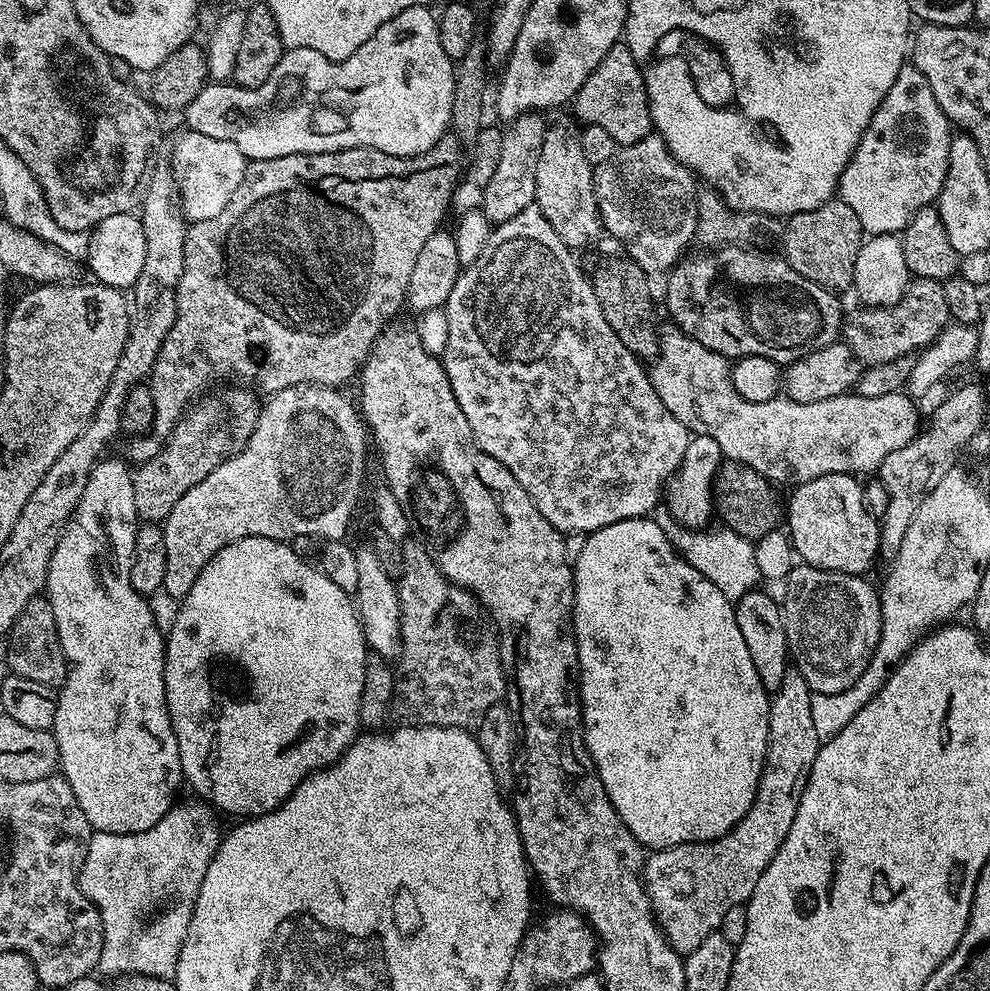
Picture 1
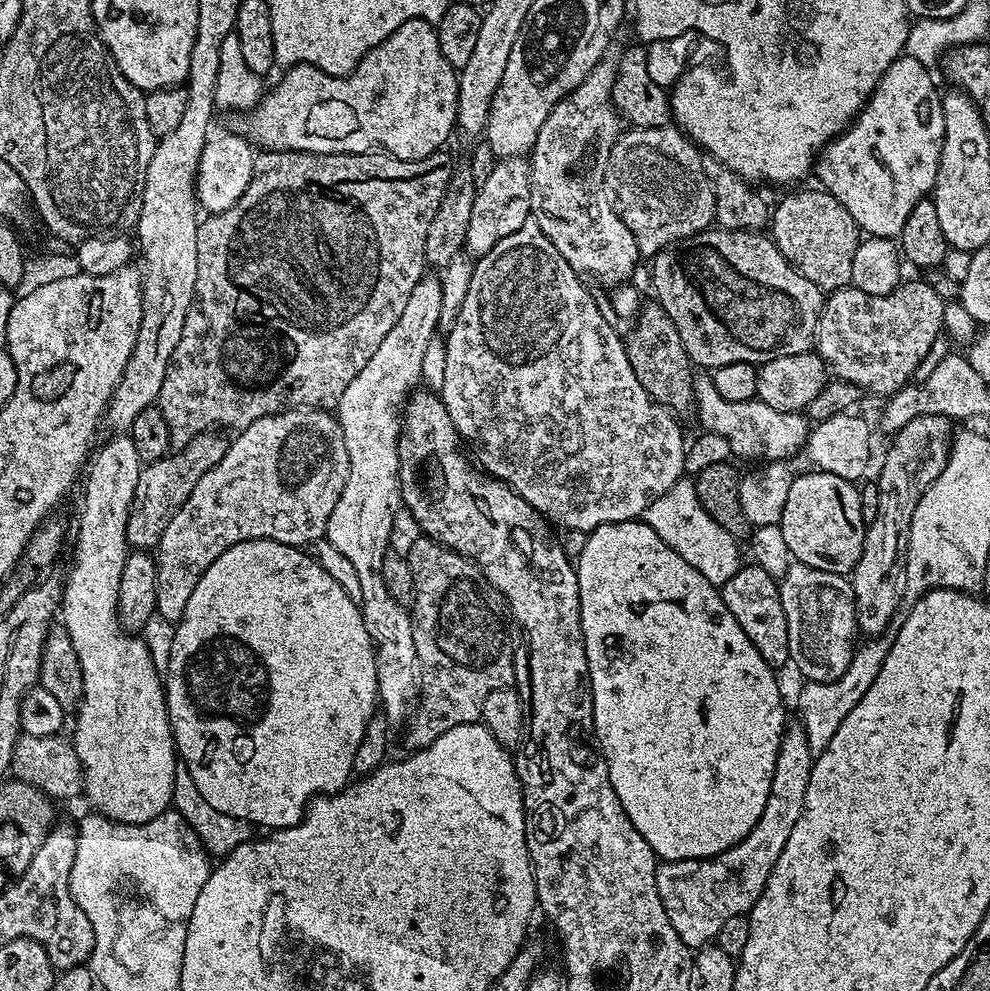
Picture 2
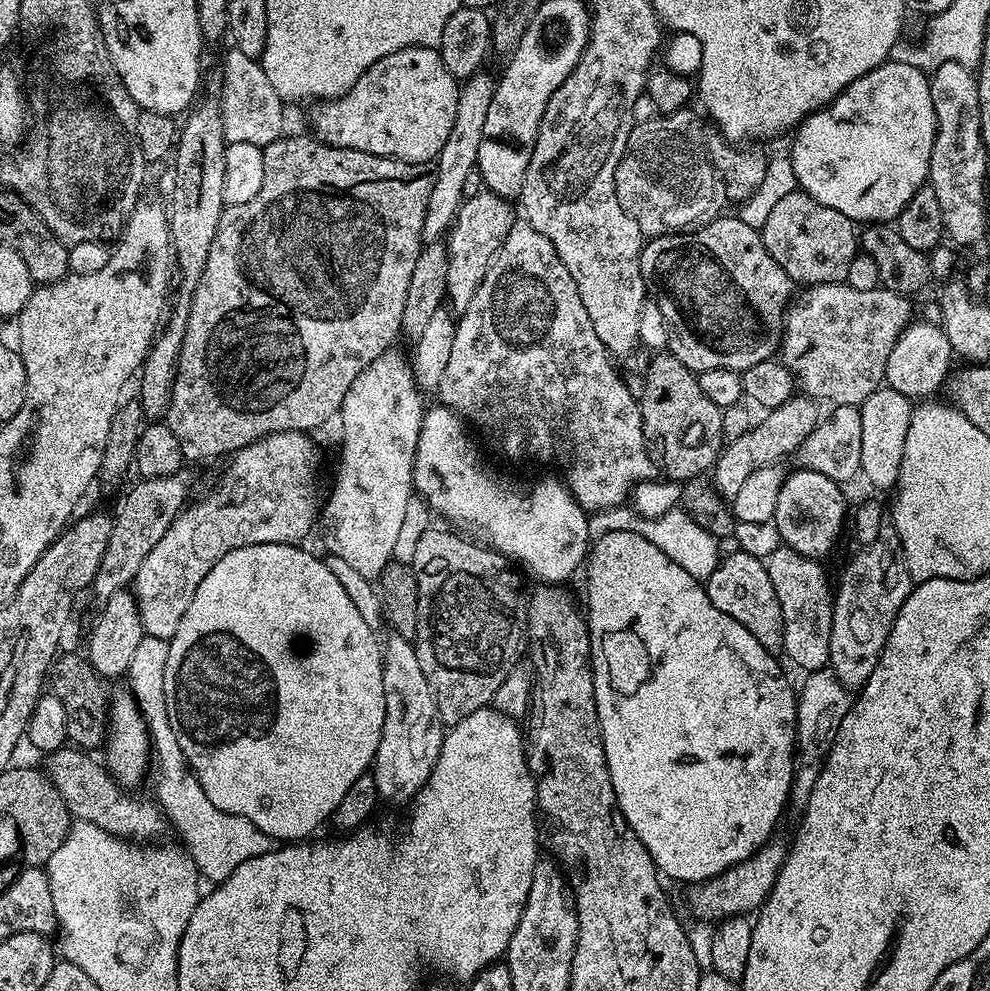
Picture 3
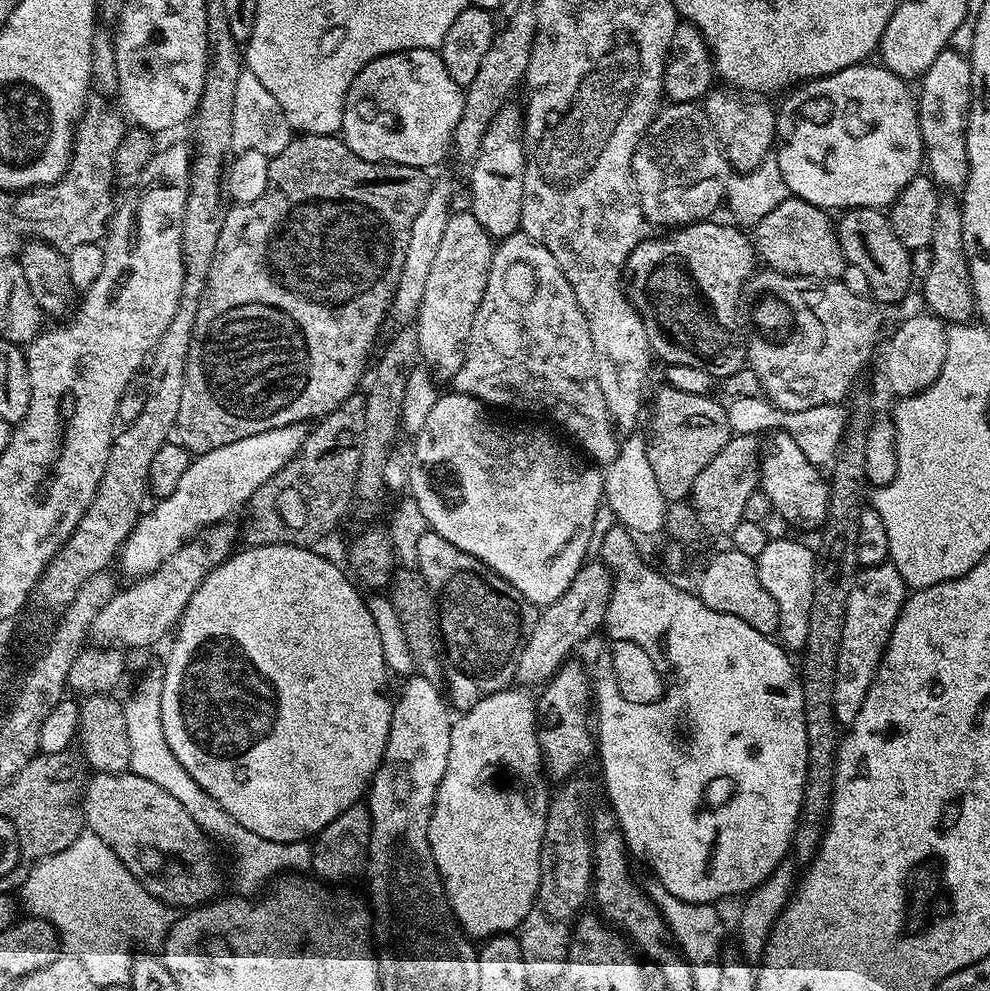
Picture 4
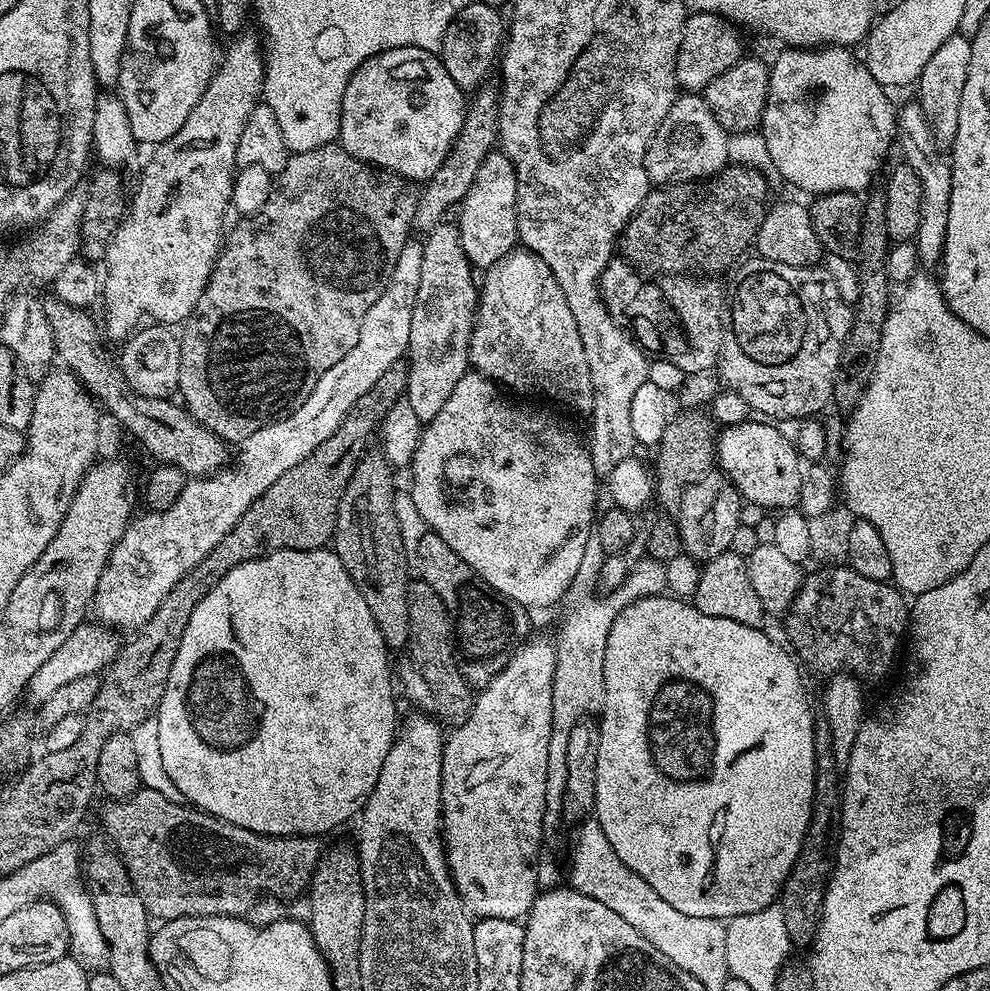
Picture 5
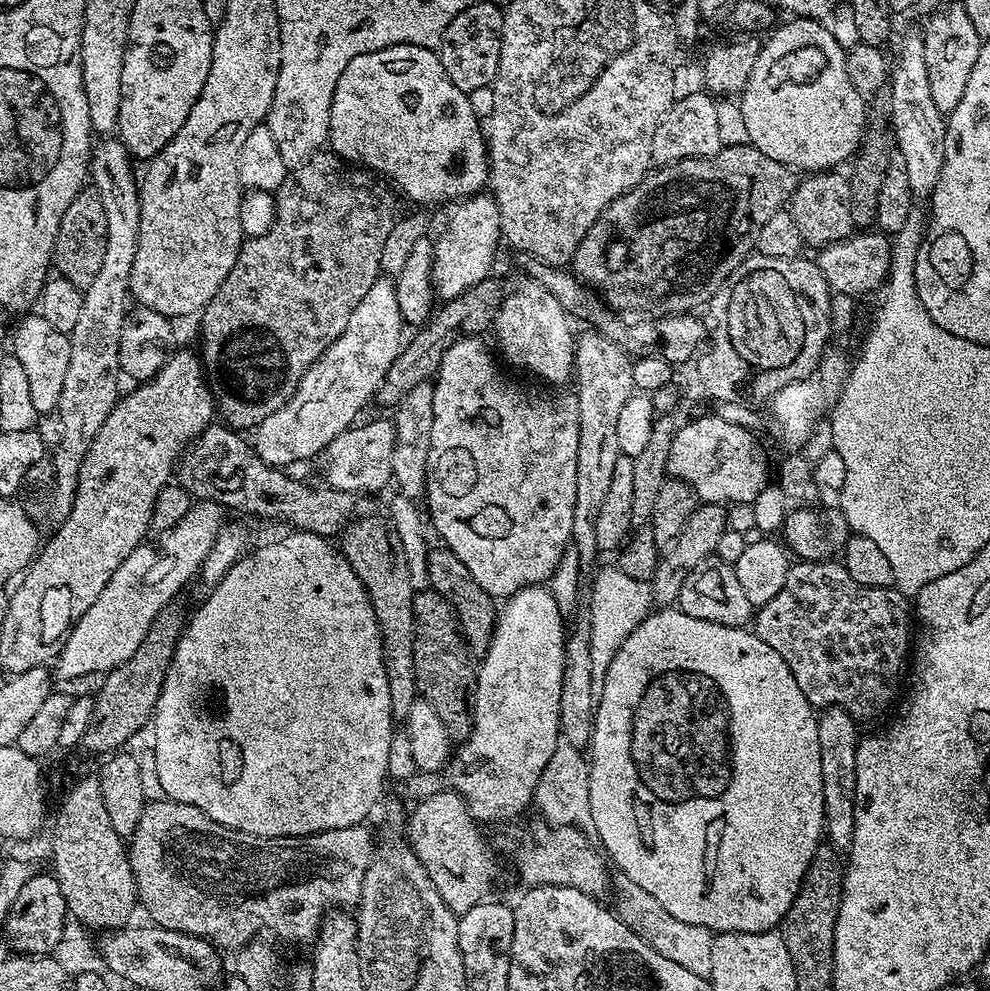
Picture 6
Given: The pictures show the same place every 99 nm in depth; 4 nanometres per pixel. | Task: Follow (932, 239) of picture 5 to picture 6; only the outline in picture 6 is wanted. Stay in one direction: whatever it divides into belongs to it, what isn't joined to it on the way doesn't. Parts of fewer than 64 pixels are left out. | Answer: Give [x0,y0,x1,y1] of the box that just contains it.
[888,35,946,201]

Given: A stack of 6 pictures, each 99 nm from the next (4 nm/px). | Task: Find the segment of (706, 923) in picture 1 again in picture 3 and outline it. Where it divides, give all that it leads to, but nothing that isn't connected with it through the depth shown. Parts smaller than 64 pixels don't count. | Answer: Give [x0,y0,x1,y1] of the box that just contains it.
[687,842,786,922]

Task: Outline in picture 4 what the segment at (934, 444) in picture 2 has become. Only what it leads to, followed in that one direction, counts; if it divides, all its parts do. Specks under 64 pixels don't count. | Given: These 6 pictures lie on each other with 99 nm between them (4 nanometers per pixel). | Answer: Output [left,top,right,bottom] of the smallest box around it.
[833,562,906,726]

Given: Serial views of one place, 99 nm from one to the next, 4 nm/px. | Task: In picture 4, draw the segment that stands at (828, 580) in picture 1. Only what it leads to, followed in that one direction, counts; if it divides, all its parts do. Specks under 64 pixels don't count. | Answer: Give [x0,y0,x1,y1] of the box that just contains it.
[755,539,815,650]

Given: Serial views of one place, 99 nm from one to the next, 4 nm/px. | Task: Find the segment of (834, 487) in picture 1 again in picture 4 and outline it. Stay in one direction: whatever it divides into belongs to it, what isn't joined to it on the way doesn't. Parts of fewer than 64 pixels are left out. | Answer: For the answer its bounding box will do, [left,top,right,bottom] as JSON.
[759,431,829,529]

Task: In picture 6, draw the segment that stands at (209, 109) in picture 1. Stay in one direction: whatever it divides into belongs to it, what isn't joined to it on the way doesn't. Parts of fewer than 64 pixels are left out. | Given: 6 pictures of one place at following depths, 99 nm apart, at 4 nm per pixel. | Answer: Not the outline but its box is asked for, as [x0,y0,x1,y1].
[327,44,490,204]

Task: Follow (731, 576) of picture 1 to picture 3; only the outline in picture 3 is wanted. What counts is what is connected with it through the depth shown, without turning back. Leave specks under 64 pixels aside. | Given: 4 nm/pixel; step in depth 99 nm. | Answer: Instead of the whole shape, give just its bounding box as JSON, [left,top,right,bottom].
[588,504,722,582]

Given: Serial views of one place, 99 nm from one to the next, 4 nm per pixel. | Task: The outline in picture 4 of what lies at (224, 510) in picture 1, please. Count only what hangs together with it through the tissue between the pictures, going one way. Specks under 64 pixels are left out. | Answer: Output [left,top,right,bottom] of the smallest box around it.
[91,522,237,650]

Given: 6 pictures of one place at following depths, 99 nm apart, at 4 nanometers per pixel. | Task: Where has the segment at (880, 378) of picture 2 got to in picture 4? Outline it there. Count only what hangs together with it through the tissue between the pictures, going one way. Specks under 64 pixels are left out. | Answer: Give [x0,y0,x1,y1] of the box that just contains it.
[746,270,880,411]

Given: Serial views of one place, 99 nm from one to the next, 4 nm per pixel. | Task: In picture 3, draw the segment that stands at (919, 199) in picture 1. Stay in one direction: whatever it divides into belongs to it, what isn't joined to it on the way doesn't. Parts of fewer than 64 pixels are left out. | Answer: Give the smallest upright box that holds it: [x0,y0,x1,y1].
[792,58,936,225]

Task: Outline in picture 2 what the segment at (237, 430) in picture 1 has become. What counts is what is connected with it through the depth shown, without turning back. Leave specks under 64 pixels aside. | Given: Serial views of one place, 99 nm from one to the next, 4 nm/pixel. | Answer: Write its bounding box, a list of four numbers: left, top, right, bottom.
[126,430,229,549]

